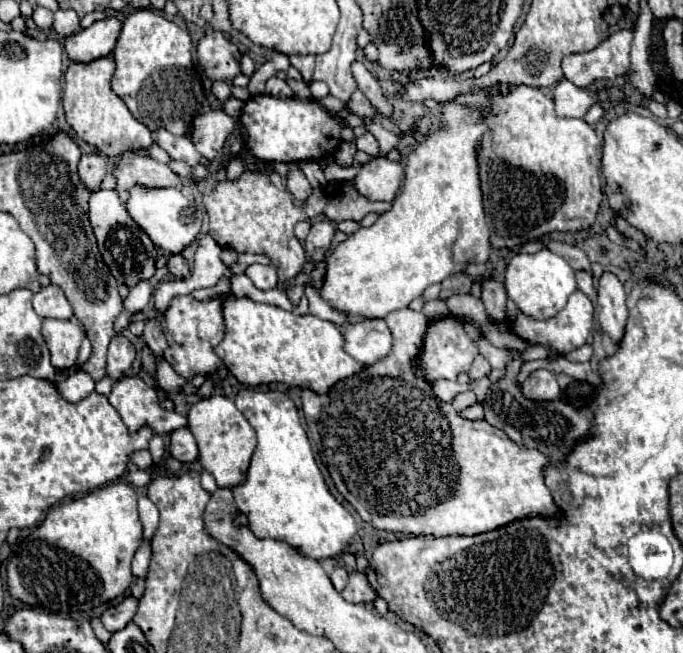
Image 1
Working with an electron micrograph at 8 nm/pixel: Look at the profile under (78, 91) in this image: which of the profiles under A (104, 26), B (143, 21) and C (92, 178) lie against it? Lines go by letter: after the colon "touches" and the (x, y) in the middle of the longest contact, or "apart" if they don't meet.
A: touches (89, 62)
B: touches (123, 100)
C: touches (102, 155)

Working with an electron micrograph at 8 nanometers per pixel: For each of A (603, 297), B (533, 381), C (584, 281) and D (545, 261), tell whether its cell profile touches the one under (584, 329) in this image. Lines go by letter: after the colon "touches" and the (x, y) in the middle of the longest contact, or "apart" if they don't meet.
A: touches (595, 313)
B: apart
C: touches (586, 295)
D: touches (551, 316)

